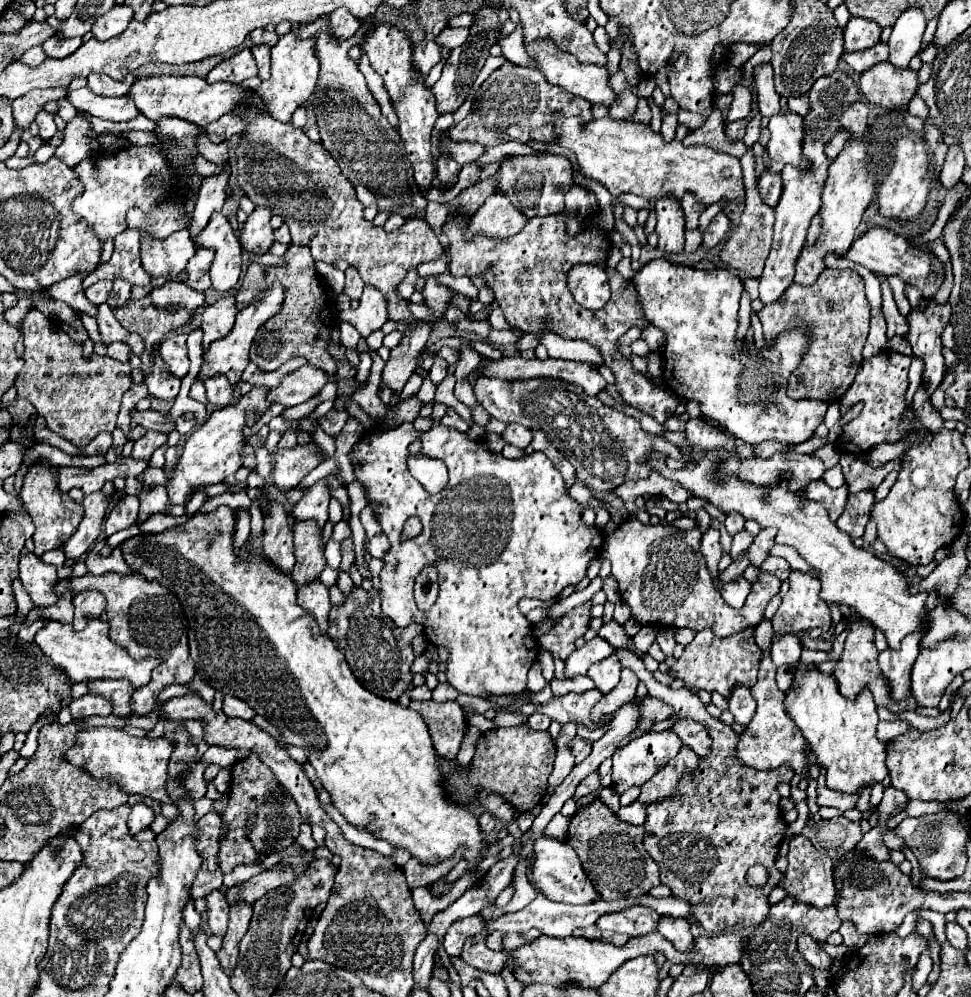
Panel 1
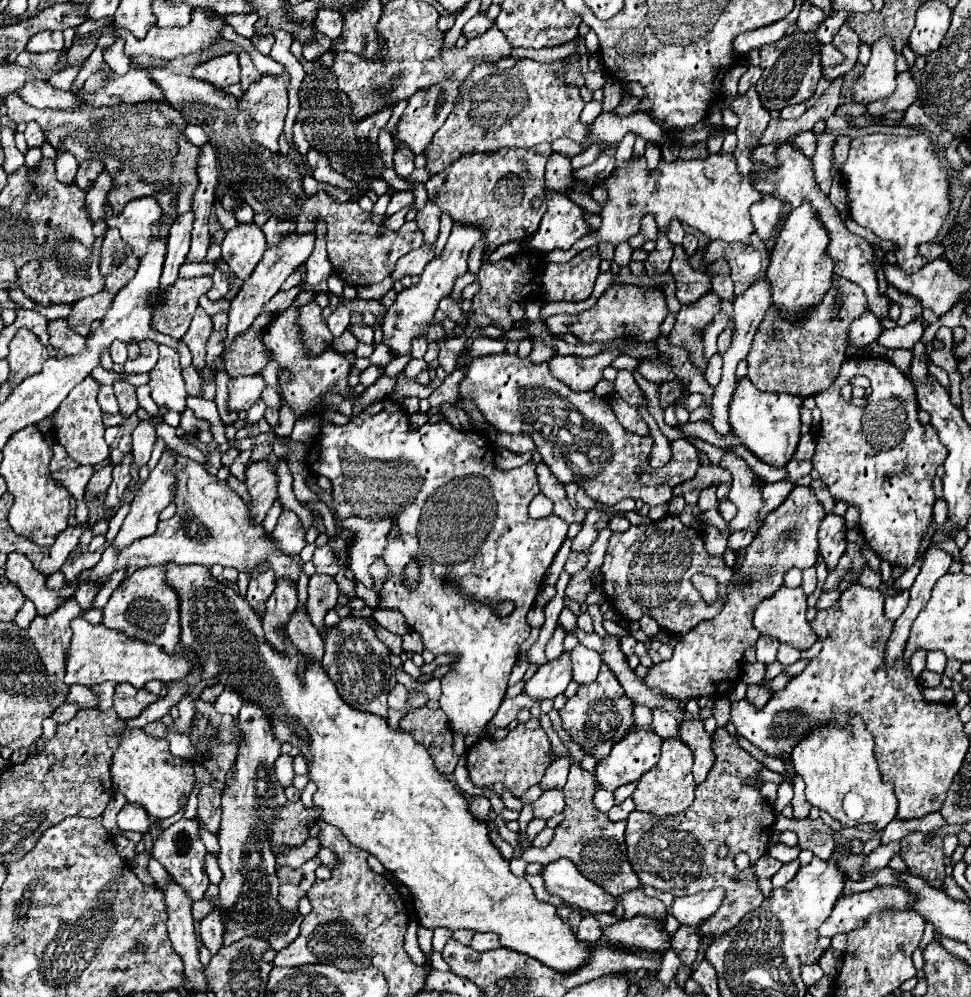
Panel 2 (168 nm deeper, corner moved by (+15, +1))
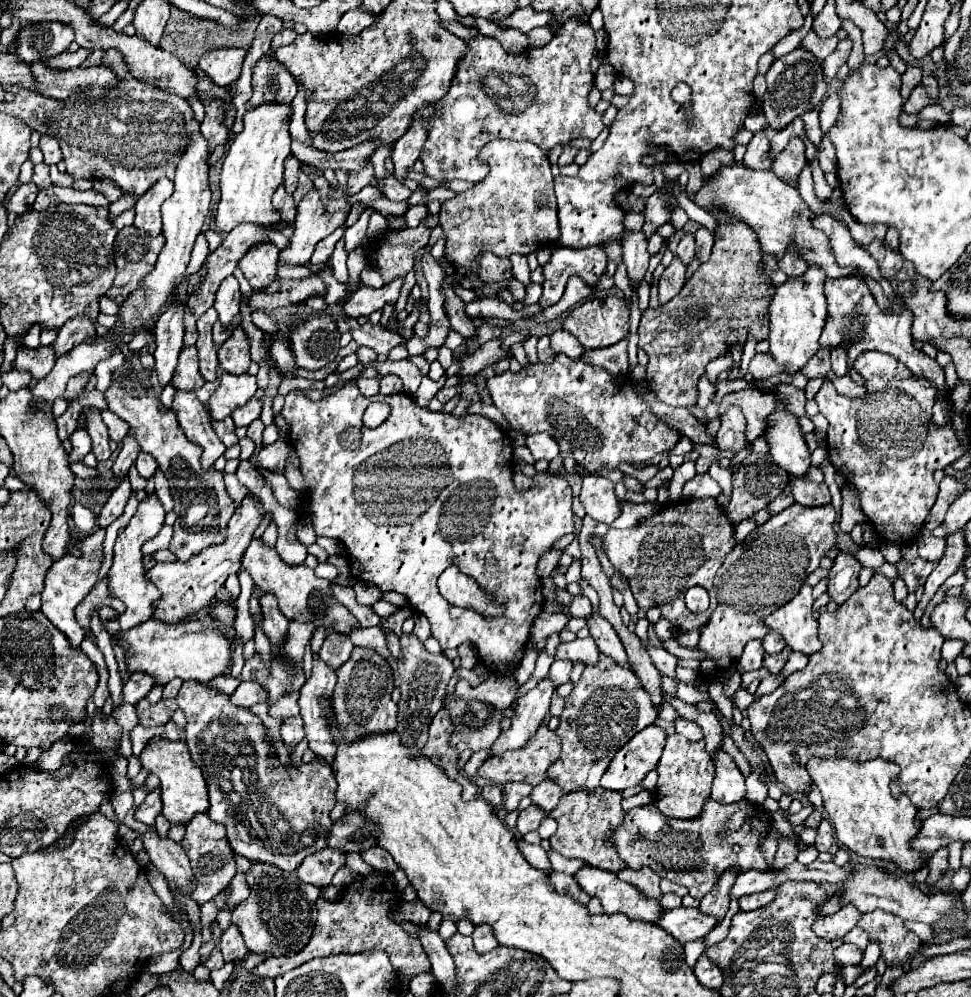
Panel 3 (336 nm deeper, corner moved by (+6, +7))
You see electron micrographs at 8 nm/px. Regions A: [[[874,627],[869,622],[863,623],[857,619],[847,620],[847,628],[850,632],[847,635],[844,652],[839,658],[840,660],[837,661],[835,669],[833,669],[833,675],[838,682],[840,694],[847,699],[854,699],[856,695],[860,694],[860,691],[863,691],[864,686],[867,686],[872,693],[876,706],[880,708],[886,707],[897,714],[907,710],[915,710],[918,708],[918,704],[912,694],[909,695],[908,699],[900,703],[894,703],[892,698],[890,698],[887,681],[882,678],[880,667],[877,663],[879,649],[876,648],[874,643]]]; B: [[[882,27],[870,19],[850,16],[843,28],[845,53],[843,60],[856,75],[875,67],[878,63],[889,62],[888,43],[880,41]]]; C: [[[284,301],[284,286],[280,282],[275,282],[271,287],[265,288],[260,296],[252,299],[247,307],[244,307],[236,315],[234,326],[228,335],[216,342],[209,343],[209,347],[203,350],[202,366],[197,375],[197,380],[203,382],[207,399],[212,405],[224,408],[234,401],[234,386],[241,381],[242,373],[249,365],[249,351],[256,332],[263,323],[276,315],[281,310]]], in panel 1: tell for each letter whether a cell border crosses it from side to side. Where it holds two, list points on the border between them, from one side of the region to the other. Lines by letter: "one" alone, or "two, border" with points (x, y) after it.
A: one
B: two, border (879, 41), (866, 49), (845, 52)
C: two, border (202, 381), (213, 374), (221, 373), (234, 385)

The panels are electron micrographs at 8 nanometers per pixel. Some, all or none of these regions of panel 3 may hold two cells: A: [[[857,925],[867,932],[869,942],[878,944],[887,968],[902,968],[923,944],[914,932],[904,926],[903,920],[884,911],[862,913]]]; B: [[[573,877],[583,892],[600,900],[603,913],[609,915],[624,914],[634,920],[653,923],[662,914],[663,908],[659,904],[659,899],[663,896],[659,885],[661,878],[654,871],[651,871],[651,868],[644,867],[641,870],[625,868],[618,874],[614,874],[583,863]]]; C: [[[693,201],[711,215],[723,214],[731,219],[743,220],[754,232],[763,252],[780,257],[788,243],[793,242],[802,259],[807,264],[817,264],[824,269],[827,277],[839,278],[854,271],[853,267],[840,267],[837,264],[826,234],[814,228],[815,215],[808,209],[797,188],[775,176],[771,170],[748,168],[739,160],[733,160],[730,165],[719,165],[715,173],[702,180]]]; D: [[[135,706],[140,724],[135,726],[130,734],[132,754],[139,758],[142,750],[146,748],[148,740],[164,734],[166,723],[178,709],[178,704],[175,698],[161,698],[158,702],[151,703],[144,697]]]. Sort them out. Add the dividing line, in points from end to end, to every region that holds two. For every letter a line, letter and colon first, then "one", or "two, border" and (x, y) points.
A: one
B: two, border (615, 875), (633, 885), (648, 898), (658, 900)
C: one
D: two, border (140, 725), (153, 726), (160, 723), (165, 725)

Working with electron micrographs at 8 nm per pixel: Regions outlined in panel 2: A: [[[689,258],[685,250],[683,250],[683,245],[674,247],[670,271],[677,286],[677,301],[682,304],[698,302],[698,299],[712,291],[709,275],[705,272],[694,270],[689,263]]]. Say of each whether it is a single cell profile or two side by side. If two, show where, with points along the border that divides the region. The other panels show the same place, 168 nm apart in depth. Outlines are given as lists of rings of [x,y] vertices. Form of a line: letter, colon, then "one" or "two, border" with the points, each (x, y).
A: one

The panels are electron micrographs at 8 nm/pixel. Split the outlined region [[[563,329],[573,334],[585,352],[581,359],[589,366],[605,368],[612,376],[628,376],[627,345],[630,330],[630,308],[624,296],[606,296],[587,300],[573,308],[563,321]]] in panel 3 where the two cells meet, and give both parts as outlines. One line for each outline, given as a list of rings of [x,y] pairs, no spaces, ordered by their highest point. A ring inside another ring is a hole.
[[[606,296],[587,300],[573,308],[563,321],[563,329],[573,334],[584,349],[598,349],[627,338],[630,330],[630,308],[624,296]]]
[[[623,338],[616,344],[598,349],[585,349],[581,359],[589,366],[605,368],[612,376],[628,376],[627,363],[628,338]]]

